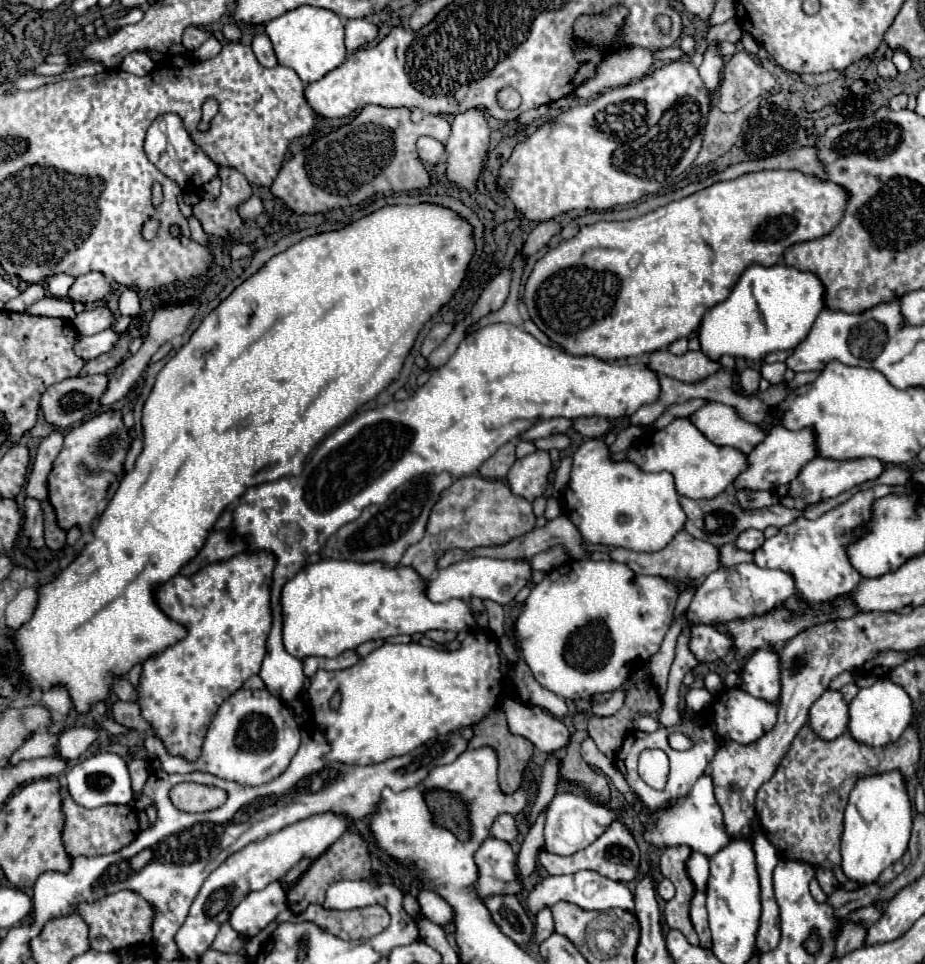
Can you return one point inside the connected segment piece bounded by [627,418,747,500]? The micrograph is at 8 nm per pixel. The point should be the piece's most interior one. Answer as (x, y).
(701, 470)

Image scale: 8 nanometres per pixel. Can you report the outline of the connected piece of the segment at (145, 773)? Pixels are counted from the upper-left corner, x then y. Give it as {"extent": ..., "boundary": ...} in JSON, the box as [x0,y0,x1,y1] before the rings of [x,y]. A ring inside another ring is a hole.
{"extent":[129,760,149,800],"boundary":[[[133,760],[129,764],[129,774],[131,774],[131,788],[133,788],[133,798],[137,800],[141,790],[143,790],[143,784],[145,780],[149,778],[149,768],[147,768],[147,762],[145,760]]]}

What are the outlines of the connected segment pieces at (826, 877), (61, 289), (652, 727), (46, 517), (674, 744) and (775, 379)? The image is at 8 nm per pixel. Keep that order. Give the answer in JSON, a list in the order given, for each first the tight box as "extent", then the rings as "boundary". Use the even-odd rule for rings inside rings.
[{"extent":[815,868,837,896],"boundary":[[[819,868],[817,874],[815,874],[815,878],[819,880],[819,886],[821,886],[821,890],[823,890],[827,896],[829,896],[833,890],[837,890],[837,880],[835,880],[835,876],[833,876],[831,870]],[[833,880],[835,880],[835,886],[833,886]]]},{"extent":[47,274,75,298],"boundary":[[[63,274],[59,278],[49,278],[47,282],[47,292],[55,298],[65,298],[67,296],[67,290],[72,286],[75,278],[65,278]]]},{"extent":[633,716,659,732],"boundary":[[[637,716],[633,720],[633,728],[643,730],[643,732],[655,732],[659,728],[659,722],[653,716]]]},{"extent":[41,500,65,552],"boundary":[[[49,500],[41,502],[41,510],[43,510],[43,524],[45,524],[45,546],[49,550],[57,552],[65,546],[65,532],[57,526],[55,512],[53,512]]]},{"extent":[668,732,692,751],"boundary":[[[681,732],[669,734],[668,742],[673,749],[678,751],[687,750],[692,746],[691,740],[685,734],[681,734]]]},{"extent":[761,362,787,386],"boundary":[[[783,362],[763,364],[763,368],[761,368],[761,376],[763,376],[771,386],[773,386],[773,384],[781,384],[781,382],[785,382],[785,380],[783,380],[785,370],[787,370],[787,366],[785,366]]]}]

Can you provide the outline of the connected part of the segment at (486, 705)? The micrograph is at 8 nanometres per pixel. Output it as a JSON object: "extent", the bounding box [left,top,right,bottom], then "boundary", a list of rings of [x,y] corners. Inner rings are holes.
{"extent":[307,632,505,766],"boundary":[[[471,632],[463,640],[463,646],[453,652],[441,652],[417,642],[383,644],[351,668],[339,672],[317,670],[317,674],[309,678],[311,684],[307,694],[315,728],[331,746],[329,754],[325,754],[325,760],[357,766],[377,764],[395,756],[403,756],[439,734],[449,734],[479,722],[491,708],[499,704],[505,686],[505,678],[499,672],[499,656],[495,650],[497,640],[491,632]],[[335,690],[341,692],[339,708],[329,706]]]}

